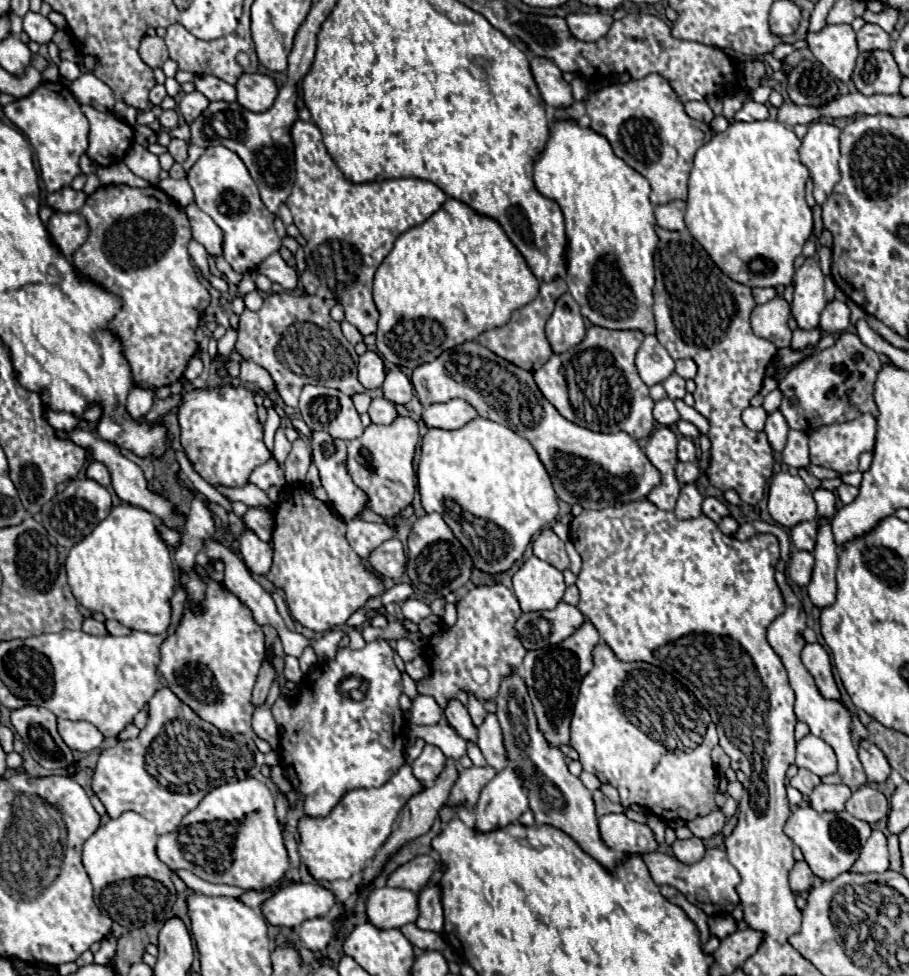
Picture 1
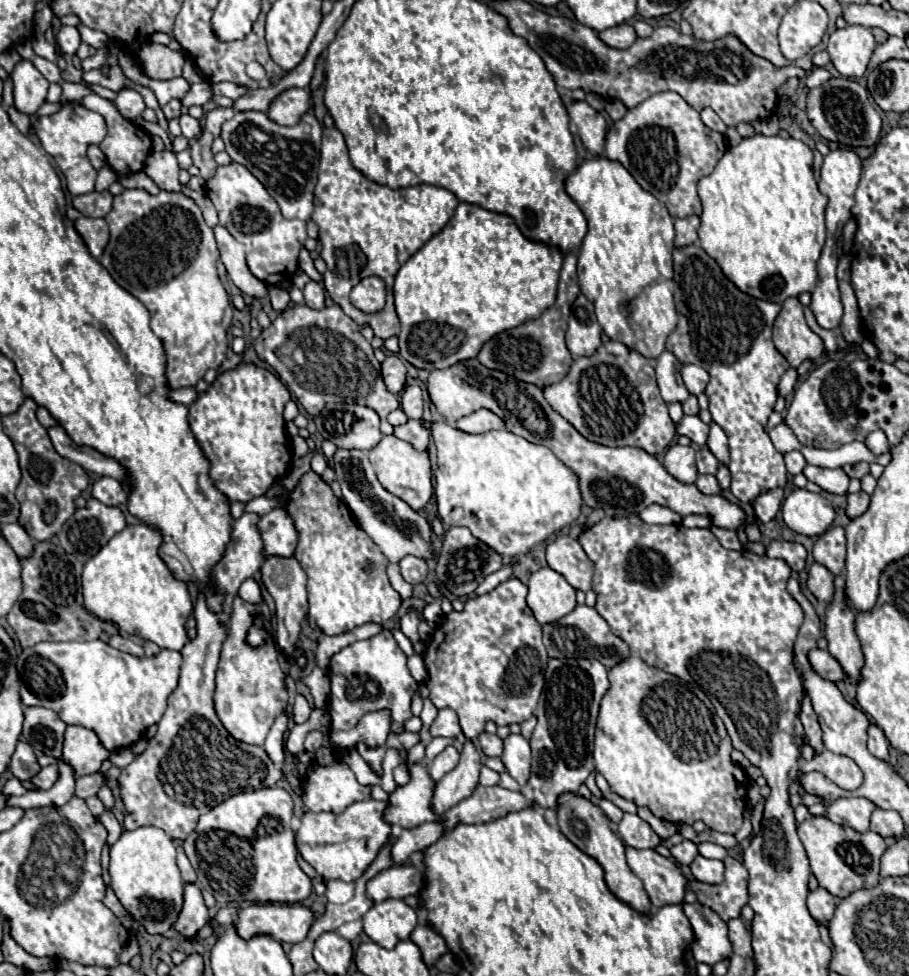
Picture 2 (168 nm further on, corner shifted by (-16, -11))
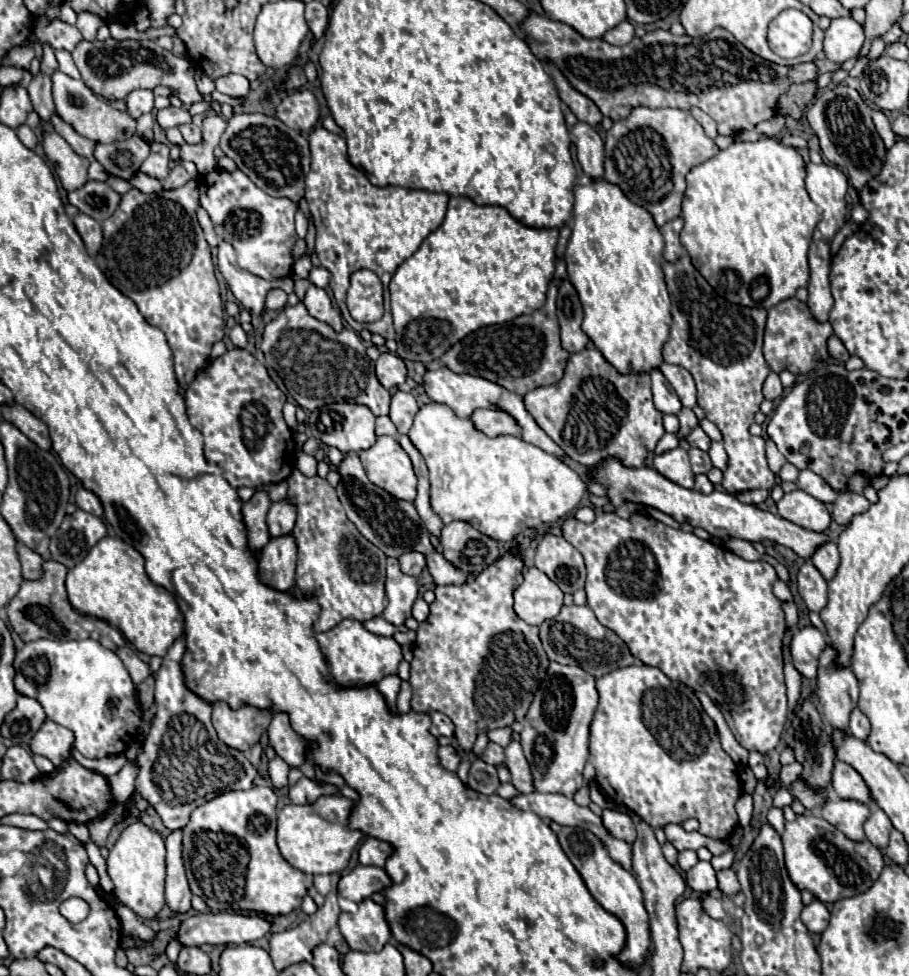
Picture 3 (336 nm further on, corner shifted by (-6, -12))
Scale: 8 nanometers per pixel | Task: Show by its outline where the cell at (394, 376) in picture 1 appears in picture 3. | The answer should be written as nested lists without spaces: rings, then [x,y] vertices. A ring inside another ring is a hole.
[[[396,391],[392,395],[392,405],[390,405],[390,419],[398,427],[398,433],[408,433],[412,427],[412,419],[418,413],[418,403],[410,393]]]

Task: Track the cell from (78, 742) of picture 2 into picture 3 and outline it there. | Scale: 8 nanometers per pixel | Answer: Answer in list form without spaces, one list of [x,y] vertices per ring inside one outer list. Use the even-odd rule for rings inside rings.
[[[44,721],[40,731],[30,741],[32,753],[48,757],[54,763],[54,767],[64,767],[66,763],[70,763],[72,747],[74,733],[54,721]]]

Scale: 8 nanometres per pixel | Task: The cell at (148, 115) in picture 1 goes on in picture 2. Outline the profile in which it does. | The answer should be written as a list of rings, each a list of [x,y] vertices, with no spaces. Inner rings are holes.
[[[202,80],[202,82],[198,82],[198,84],[194,84],[190,88],[190,92],[182,98],[182,104],[184,106],[194,106],[194,104],[204,106],[204,104],[208,104],[212,100],[212,96],[214,96],[212,84],[208,84],[206,80]]]

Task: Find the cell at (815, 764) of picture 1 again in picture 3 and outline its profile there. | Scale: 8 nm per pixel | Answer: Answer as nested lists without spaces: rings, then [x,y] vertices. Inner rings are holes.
[[[834,761],[834,773],[832,773],[832,781],[830,781],[832,789],[838,793],[840,799],[856,799],[862,803],[870,803],[870,791],[864,783],[864,779],[856,773],[854,767],[842,763],[842,761]]]

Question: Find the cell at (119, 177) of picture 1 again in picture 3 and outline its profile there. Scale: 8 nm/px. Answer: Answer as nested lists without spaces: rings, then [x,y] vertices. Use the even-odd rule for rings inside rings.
[[[138,171],[132,179],[130,179],[130,185],[136,187],[138,191],[142,193],[160,193],[162,191],[162,183],[158,179],[152,179],[148,175],[144,175],[142,171]]]

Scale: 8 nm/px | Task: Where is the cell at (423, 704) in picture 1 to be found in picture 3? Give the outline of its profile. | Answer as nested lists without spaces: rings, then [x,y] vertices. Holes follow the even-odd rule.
[[[434,711],[434,713],[430,713],[430,719],[432,719],[430,733],[432,733],[434,737],[440,737],[440,735],[452,737],[452,735],[454,735],[454,723],[450,721],[450,717],[446,717],[444,713]]]

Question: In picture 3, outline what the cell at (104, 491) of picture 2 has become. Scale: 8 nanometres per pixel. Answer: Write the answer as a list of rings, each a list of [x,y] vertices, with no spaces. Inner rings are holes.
[[[80,487],[80,489],[78,489],[78,493],[76,493],[76,505],[78,505],[80,509],[84,509],[84,511],[88,511],[88,513],[96,515],[96,517],[102,517],[102,513],[104,513],[102,503],[100,503],[100,499],[98,499],[98,495],[90,493],[90,491],[88,491],[88,489],[84,489],[84,487]]]

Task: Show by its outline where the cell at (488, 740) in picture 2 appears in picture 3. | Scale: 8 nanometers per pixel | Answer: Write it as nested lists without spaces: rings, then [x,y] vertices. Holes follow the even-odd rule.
[[[488,743],[488,747],[484,749],[484,753],[480,757],[482,757],[482,761],[486,761],[490,765],[502,765],[504,763],[504,749],[496,743]]]

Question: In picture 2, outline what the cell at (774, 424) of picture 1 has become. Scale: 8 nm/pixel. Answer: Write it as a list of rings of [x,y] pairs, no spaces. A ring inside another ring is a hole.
[[[788,452],[788,454],[784,454],[784,462],[786,462],[786,470],[792,476],[800,474],[804,470],[804,466],[806,466],[806,460],[804,460],[804,456],[800,452]]]

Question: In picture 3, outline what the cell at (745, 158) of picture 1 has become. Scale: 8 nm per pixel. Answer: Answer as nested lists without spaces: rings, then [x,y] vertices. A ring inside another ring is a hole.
[[[762,137],[754,143],[734,141],[716,157],[694,167],[686,175],[688,189],[682,201],[684,229],[680,233],[682,245],[688,249],[694,267],[706,281],[728,301],[770,309],[776,303],[794,297],[798,287],[806,287],[808,273],[808,245],[816,223],[822,217],[820,207],[810,199],[806,187],[806,163],[794,147],[784,147],[774,137]]]

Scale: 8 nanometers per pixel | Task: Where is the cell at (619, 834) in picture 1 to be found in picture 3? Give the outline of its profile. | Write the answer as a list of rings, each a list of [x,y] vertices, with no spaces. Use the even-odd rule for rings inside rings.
[[[604,809],[602,813],[602,821],[604,821],[604,827],[618,839],[622,841],[628,841],[628,843],[634,843],[634,837],[636,837],[636,829],[634,829],[634,821],[622,813],[622,811],[614,811],[614,809]]]

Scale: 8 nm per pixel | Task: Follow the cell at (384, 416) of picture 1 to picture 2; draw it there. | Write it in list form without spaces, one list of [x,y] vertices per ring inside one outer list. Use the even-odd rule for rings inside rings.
[[[408,420],[404,426],[396,426],[394,428],[394,436],[410,442],[420,452],[428,452],[430,434],[428,434],[428,430],[420,428],[420,422],[418,420]]]

